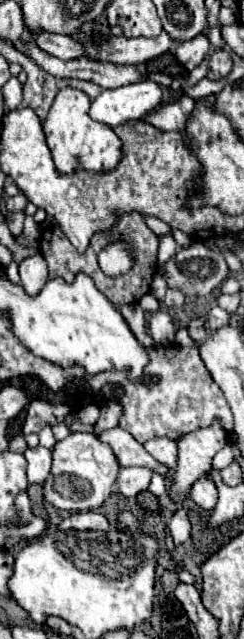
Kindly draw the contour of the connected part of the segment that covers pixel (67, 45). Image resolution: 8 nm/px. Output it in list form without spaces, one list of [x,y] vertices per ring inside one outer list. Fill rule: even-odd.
[[[42,31],[42,33],[32,33],[32,39],[42,51],[46,51],[46,53],[58,57],[58,59],[68,61],[68,59],[82,57],[82,45],[68,35]]]

